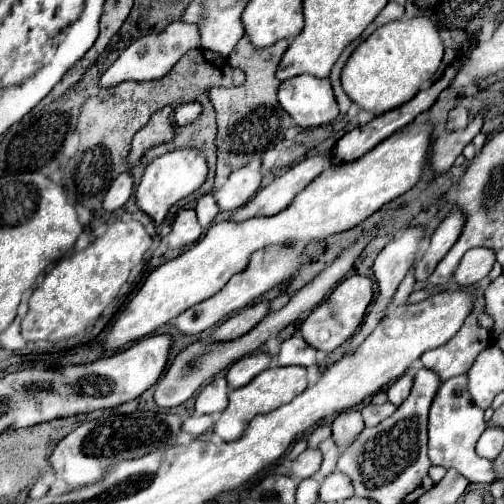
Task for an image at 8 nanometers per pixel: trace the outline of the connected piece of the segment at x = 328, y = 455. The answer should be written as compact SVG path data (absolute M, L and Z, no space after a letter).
M333 437L325 439L325 441L319 445L319 451L323 453L323 465L321 465L321 469L317 471L317 475L315 475L317 481L325 479L329 473L335 471L335 463L337 463L337 457L339 457L339 449L337 449Z

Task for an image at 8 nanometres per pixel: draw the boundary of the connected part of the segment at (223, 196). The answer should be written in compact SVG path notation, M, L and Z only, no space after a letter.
M251 161L249 165L233 171L225 185L215 193L217 205L221 211L235 211L243 207L261 185L261 171L259 161Z

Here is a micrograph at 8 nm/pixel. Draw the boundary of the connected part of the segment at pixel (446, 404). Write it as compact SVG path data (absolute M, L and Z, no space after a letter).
M459 375L459 377L453 377L453 379L441 383L441 387L433 399L431 411L429 411L429 459L431 459L431 463L445 467L445 469L457 469L471 483L495 481L491 461L477 457L477 453L475 453L475 443L483 431L485 431L483 409L473 405L473 401L467 393L465 375Z

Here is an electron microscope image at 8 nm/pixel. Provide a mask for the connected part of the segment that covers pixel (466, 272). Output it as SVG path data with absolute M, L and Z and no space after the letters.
M477 247L477 249L469 249L459 267L455 269L451 281L457 283L457 285L473 285L473 283L479 283L481 279L485 279L491 271L495 263L495 253L491 249L485 249L485 247Z

